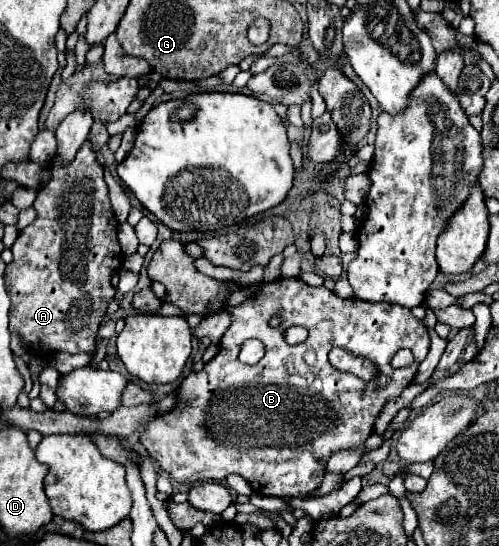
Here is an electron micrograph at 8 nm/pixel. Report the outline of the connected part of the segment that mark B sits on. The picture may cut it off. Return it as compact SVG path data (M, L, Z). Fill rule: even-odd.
M280 277L272 283L232 289L226 299L226 311L232 315L232 325L222 337L218 355L208 361L200 373L190 373L182 381L176 395L176 405L168 413L152 417L140 435L140 441L152 459L178 483L222 481L226 475L238 473L258 495L308 499L322 485L330 455L340 449L360 447L370 437L374 419L378 417L384 403L400 397L400 393L412 383L420 361L424 361L430 349L428 329L424 321L410 313L410 309L390 303L358 301L356 297L340 299L326 287L310 287L300 279ZM272 315L284 319L278 329L268 325ZM292 325L302 325L308 329L308 339L304 343L286 343L284 331ZM246 339L260 339L264 343L266 363L244 365L238 361L240 345ZM334 347L344 347L354 355L368 357L378 365L380 377L366 383L350 373L334 369L328 361L328 353ZM400 349L410 349L414 353L414 363L394 369L390 359Z

